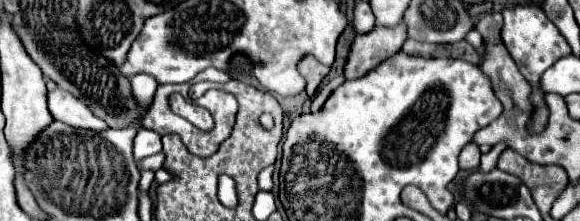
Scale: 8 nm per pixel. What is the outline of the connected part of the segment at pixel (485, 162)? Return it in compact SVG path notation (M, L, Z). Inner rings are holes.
M496 144L488 154L482 154L480 158L480 170L490 172L494 168L494 164L496 164L496 160L498 160L498 156L500 156L500 152L504 148L506 148L506 144Z

